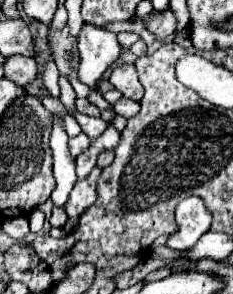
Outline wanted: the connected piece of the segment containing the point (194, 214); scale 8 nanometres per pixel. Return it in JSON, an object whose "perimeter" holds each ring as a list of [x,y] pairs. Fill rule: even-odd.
{"perimeter":[[[191,196],[191,198],[185,198],[183,202],[179,202],[175,220],[178,230],[169,236],[166,245],[167,248],[183,254],[183,252],[189,252],[197,244],[199,236],[209,230],[212,215],[205,208],[201,198]]]}

